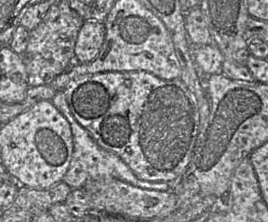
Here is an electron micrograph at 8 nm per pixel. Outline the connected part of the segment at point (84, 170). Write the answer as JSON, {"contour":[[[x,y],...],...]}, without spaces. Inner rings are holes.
{"contour":[[[58,91],[51,102],[69,122],[74,141],[74,149],[70,166],[63,177],[62,182],[69,185],[72,189],[81,189],[92,181],[114,178],[141,189],[160,192],[171,191],[171,183],[156,183],[137,178],[129,166],[120,157],[100,147],[92,138],[90,133],[73,117],[63,91]]]}

